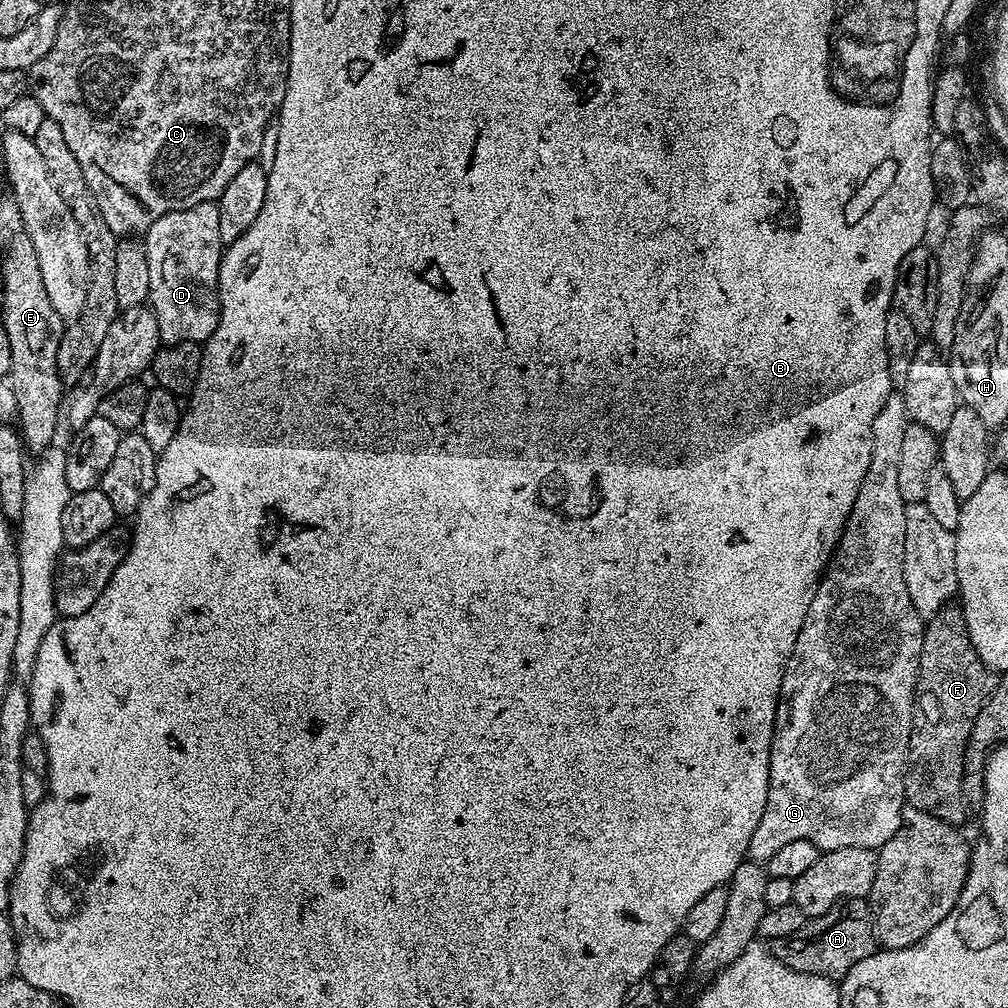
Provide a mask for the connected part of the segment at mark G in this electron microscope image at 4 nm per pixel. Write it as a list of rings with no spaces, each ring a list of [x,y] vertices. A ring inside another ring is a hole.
[[[893,390],[886,398],[886,402],[882,402],[882,410],[878,410],[878,418],[874,418],[870,466],[866,470],[866,478],[862,478],[858,498],[854,498],[854,510],[850,510],[850,518],[840,536],[840,543],[837,544],[835,552],[832,553],[832,559],[829,560],[828,566],[824,570],[824,576],[814,594],[814,602],[810,602],[806,622],[802,622],[802,630],[798,630],[798,642],[794,642],[794,650],[790,654],[788,668],[782,678],[780,701],[776,707],[776,729],[772,735],[768,801],[766,810],[762,810],[762,822],[758,822],[758,830],[754,830],[754,838],[750,838],[747,855],[749,860],[767,862],[779,848],[787,846],[789,842],[798,842],[798,838],[806,838],[806,842],[814,842],[814,846],[818,846],[821,852],[842,850],[843,848],[879,850],[900,829],[900,818],[906,807],[904,769],[908,762],[908,743],[912,733],[916,679],[920,676],[920,655],[926,627],[918,610],[914,610],[914,602],[910,602],[910,590],[906,590],[906,578],[904,577],[906,514],[904,513],[905,502],[902,493],[898,491],[898,461],[900,461],[902,451],[902,438],[906,434],[906,426],[909,422],[906,402],[903,401],[899,391]]]

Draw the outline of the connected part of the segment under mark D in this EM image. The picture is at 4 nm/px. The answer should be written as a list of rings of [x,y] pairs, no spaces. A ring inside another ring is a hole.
[[[207,200],[186,210],[162,214],[143,233],[146,263],[150,265],[147,303],[158,322],[161,345],[194,342],[203,345],[218,330],[220,321],[220,257],[218,234],[219,203]]]

